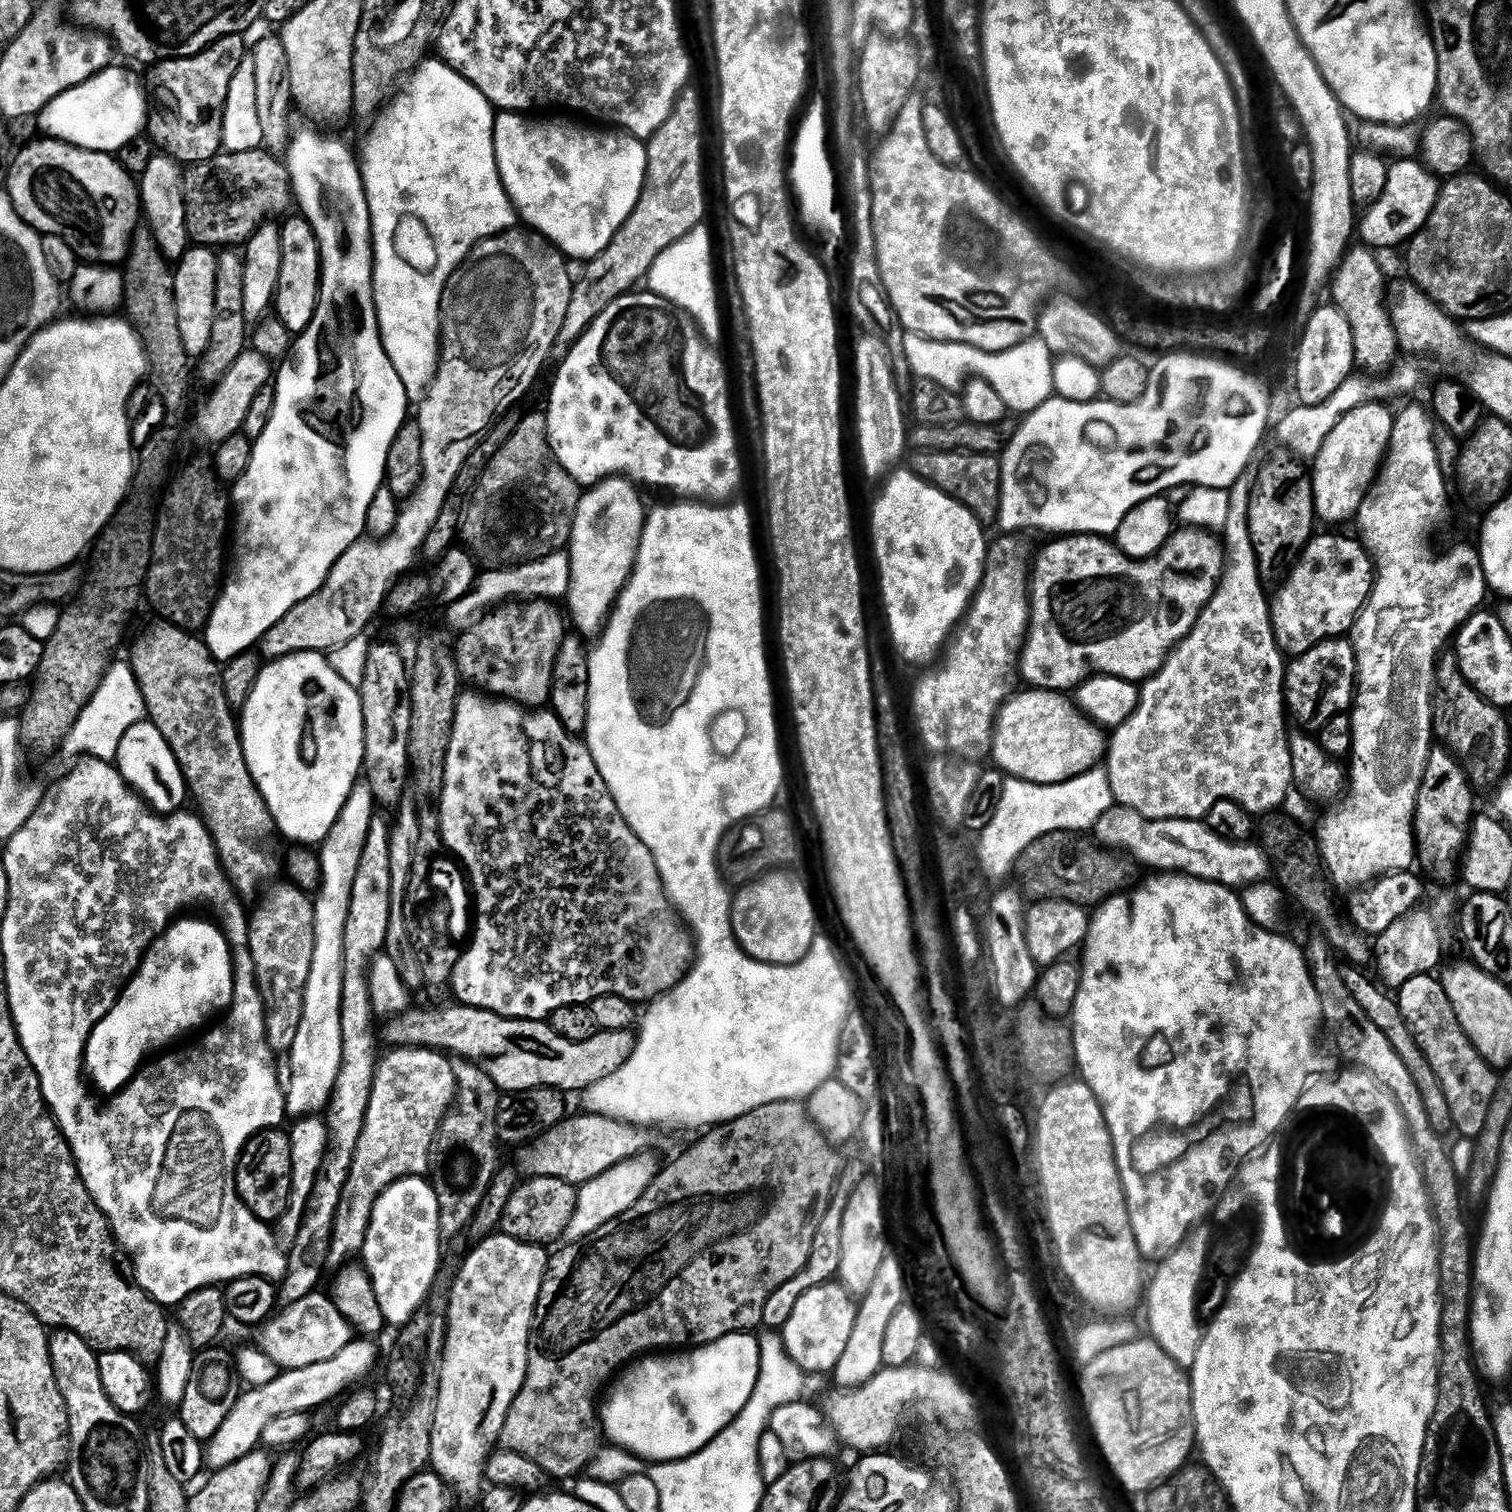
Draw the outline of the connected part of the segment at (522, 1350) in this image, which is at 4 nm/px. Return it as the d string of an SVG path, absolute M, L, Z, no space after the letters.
M503 1234L488 1235L476 1245L477 1248L465 1258L460 1273L455 1273L452 1290L448 1294L448 1338L440 1371L438 1406L430 1446L431 1471L451 1484L461 1497L481 1491L480 1484L485 1483L484 1466L500 1444L506 1414L510 1414L510 1406L524 1385L532 1323L550 1259L547 1247Z

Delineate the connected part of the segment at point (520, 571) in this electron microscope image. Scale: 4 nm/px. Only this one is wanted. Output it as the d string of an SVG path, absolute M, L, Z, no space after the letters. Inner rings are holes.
M561 550L541 560L529 564L520 564L517 568L488 570L477 579L476 586L466 598L454 606L464 616L475 617L487 613L505 602L556 602L556 599L567 597L570 586L570 562L567 551ZM488 608L488 609L487 609ZM475 612L480 612L476 613Z

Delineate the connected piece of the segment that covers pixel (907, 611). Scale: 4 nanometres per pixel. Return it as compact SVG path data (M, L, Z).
M911 470L898 471L887 477L888 485L881 490L872 508L872 540L876 543L876 562L890 634L906 661L924 664L941 655L946 641L953 635L952 624L959 625L972 607L984 580L989 541L983 523L965 504L958 503Z

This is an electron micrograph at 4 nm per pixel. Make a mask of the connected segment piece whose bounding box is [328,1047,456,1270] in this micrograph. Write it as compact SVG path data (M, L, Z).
M413 1047L397 1048L389 1053L376 1065L370 1106L366 1110L368 1123L364 1136L358 1138L350 1174L332 1223L328 1264L336 1270L343 1269L363 1253L373 1206L394 1182L407 1177L404 1172L396 1172L396 1152L424 1152L424 1156L412 1156L412 1160L416 1160L416 1164L420 1164L420 1160L430 1162L436 1138L440 1135L440 1123L456 1099L452 1060L445 1053Z

